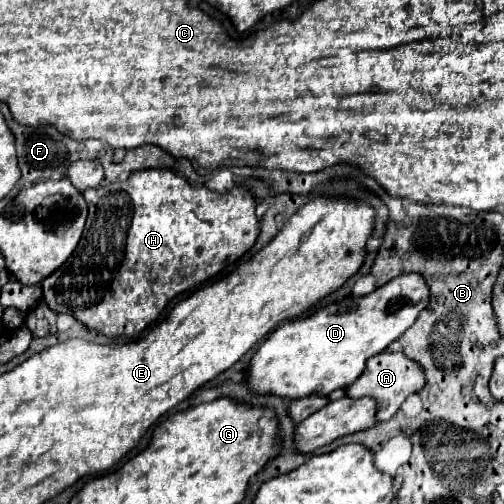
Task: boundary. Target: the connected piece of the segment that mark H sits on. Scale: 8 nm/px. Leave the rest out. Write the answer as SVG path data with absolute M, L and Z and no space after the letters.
M146 169L146 171L134 171L126 183L110 183L106 187L94 187L84 191L84 199L88 203L88 219L86 219L86 227L82 233L82 239L78 243L78 247L74 249L74 253L70 255L70 259L60 265L52 275L48 275L40 285L44 291L44 303L56 311L56 313L70 313L74 315L82 325L86 325L88 329L98 331L100 335L106 337L136 337L140 335L150 323L154 323L158 319L158 315L162 313L162 309L180 293L184 293L190 287L198 287L200 283L204 283L206 279L214 277L216 273L220 273L226 265L236 263L256 241L258 233L260 233L260 225L258 225L258 217L256 217L256 199L252 197L250 191L246 191L244 187L234 187L230 193L220 195L214 193L206 187L194 187L190 185L186 179L178 177L172 171L166 169Z

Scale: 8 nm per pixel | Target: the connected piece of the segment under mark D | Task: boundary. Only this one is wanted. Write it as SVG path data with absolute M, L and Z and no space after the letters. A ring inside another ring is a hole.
M404 273L388 281L386 285L374 289L364 297L346 297L342 301L330 303L316 309L306 317L296 317L282 323L276 331L258 347L248 363L248 375L244 377L248 389L258 395L276 395L284 399L302 399L308 395L328 395L334 389L344 389L352 385L370 357L382 353L392 341L396 341L418 317L418 313L428 305L428 285L418 273Z

